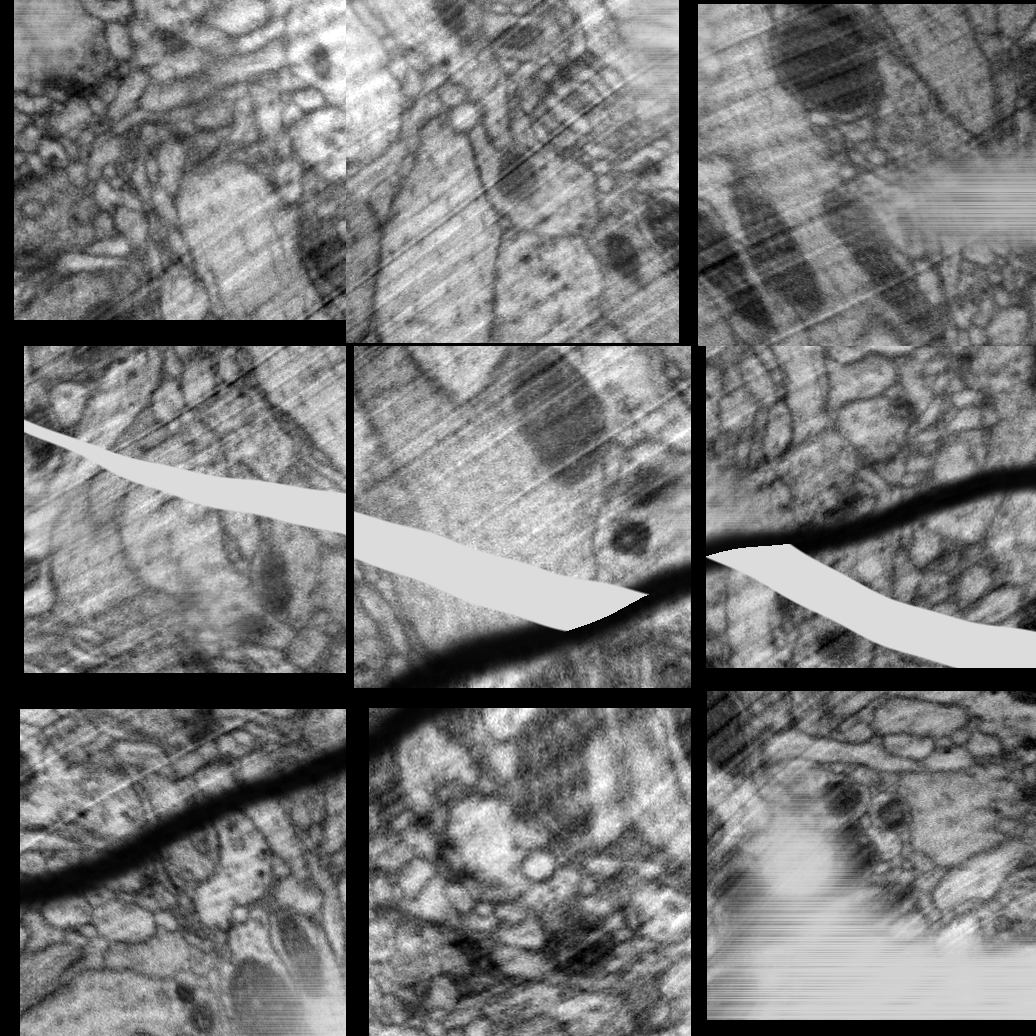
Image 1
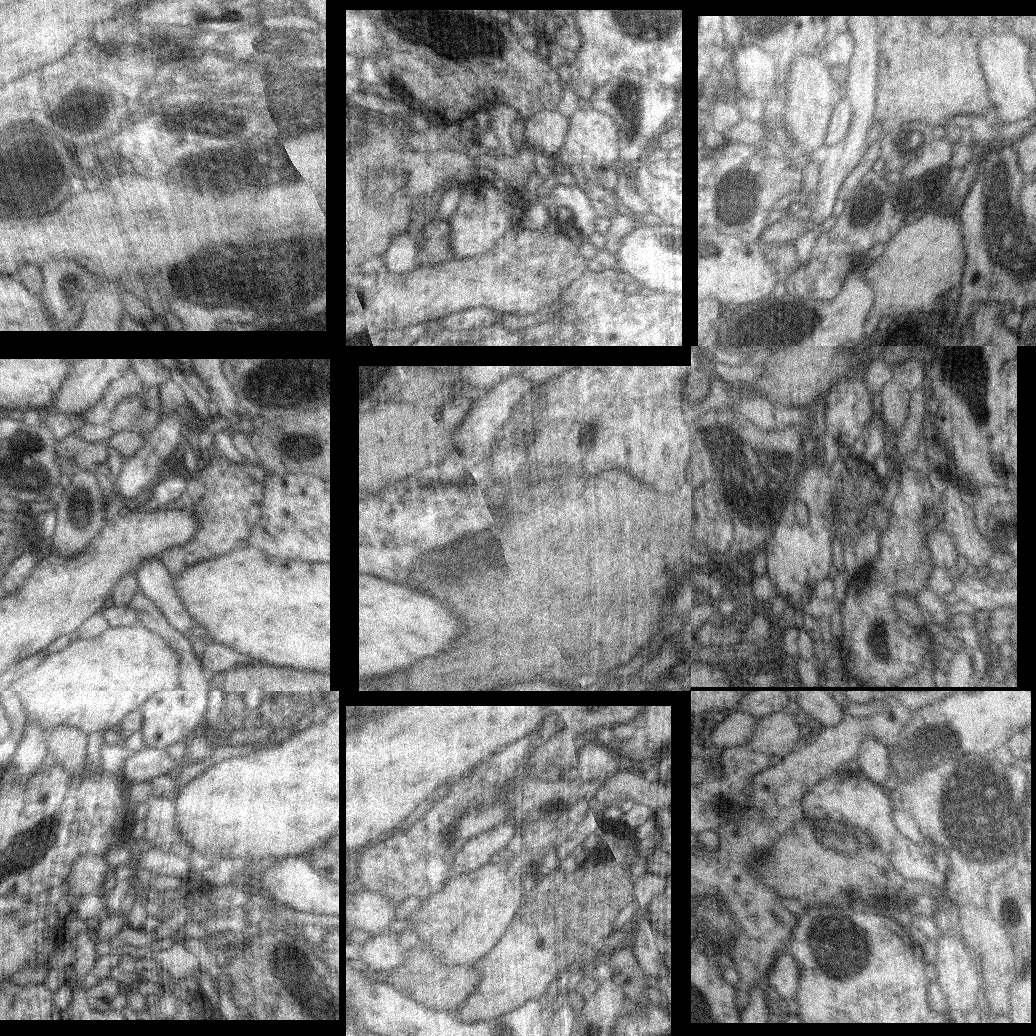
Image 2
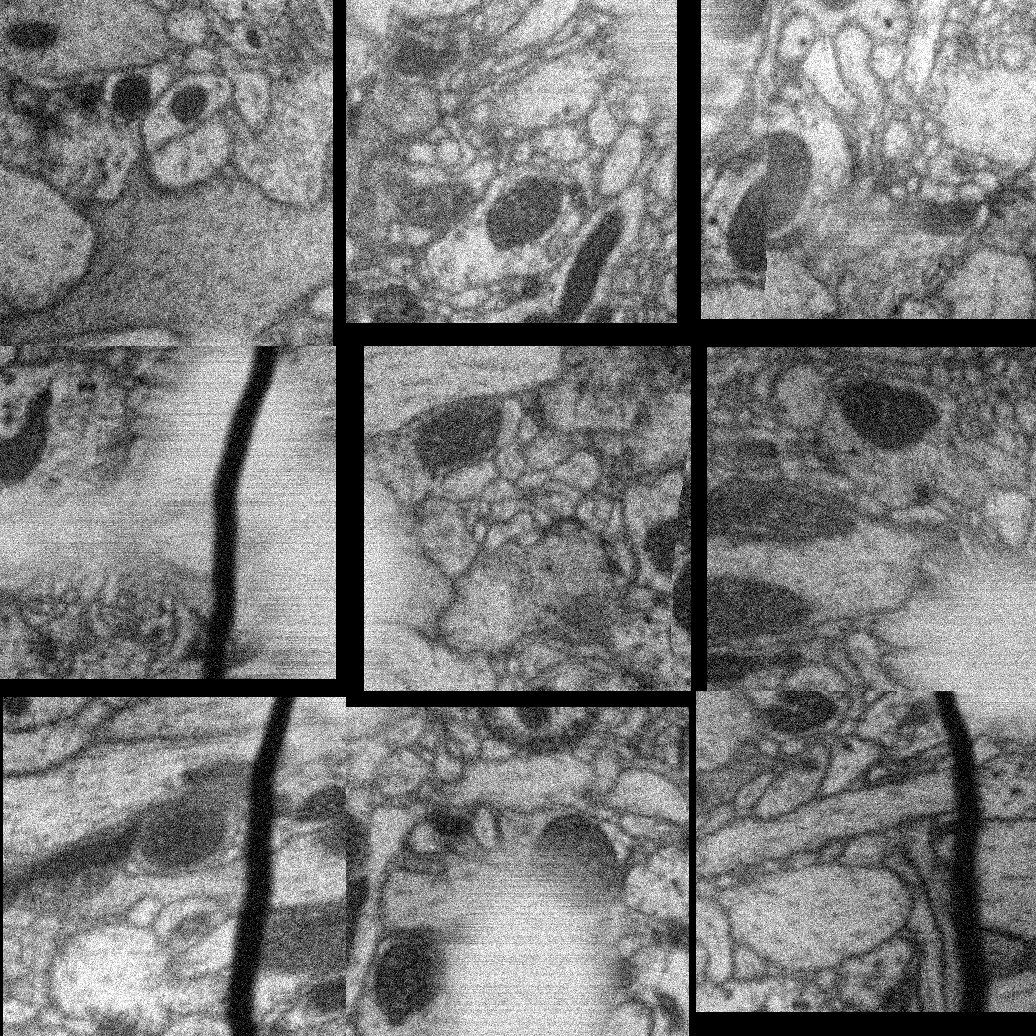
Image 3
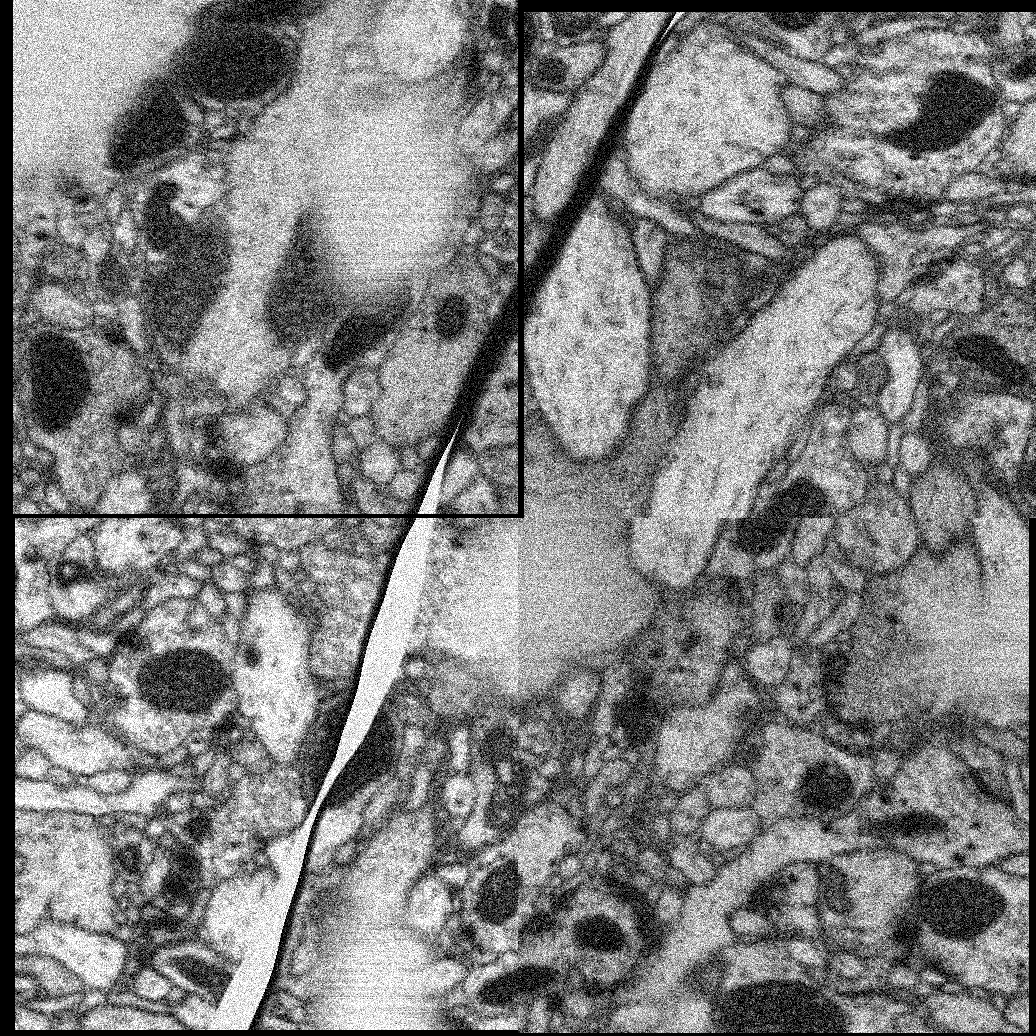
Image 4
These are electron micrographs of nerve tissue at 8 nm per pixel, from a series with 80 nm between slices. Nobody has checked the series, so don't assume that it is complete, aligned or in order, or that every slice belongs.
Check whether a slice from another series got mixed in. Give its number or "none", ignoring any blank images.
none

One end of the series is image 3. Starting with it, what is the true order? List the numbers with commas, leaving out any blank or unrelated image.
3, 4, 2, 1

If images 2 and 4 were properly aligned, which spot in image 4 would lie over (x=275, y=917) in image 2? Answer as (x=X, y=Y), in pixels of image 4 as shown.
(x=936, y=330)

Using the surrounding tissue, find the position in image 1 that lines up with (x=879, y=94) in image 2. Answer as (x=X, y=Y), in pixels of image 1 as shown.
(x=935, y=780)

